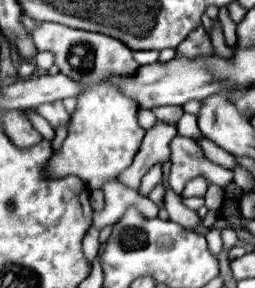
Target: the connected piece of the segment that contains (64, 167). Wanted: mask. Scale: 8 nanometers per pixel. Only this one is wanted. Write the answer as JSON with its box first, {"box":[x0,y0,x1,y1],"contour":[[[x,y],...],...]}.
{"box":[33,23,145,189],"contour":[[[39,23],[33,31],[33,43],[37,51],[55,53],[55,65],[61,65],[61,59],[71,59],[71,75],[67,77],[86,87],[77,97],[65,143],[61,151],[51,157],[45,173],[49,177],[77,175],[89,189],[101,189],[105,181],[115,179],[131,165],[145,137],[145,129],[137,123],[139,103],[125,97],[111,81],[111,77],[135,77],[139,63],[133,59],[131,49],[119,39],[55,23]]]}

